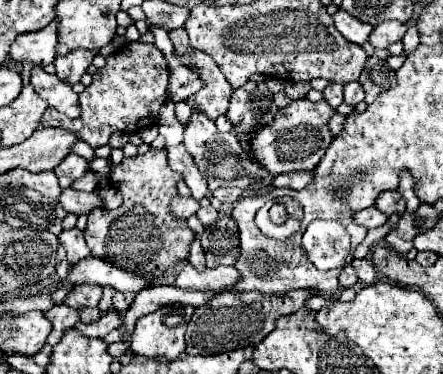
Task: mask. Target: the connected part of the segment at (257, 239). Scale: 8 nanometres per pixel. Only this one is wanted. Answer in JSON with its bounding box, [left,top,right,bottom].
[229,195,339,295]

